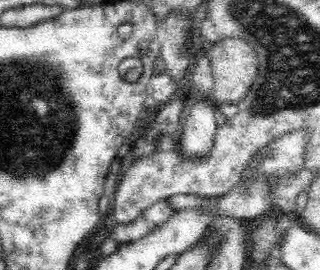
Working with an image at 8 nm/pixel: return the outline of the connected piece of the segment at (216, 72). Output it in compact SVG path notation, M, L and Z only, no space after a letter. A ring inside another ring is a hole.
M227 37L214 43L206 55L214 80L213 102L218 106L229 103L237 105L243 99L243 95L251 89L258 75L259 62L253 46L240 37Z

